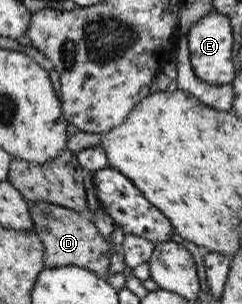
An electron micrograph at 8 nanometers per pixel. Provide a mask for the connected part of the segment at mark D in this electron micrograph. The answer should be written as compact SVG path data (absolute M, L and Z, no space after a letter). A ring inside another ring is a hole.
M27 202L29 219L32 221L31 230L43 246L42 262L45 268L74 265L89 270L99 277L107 275L111 246L96 230L87 214L74 212L51 202Z

